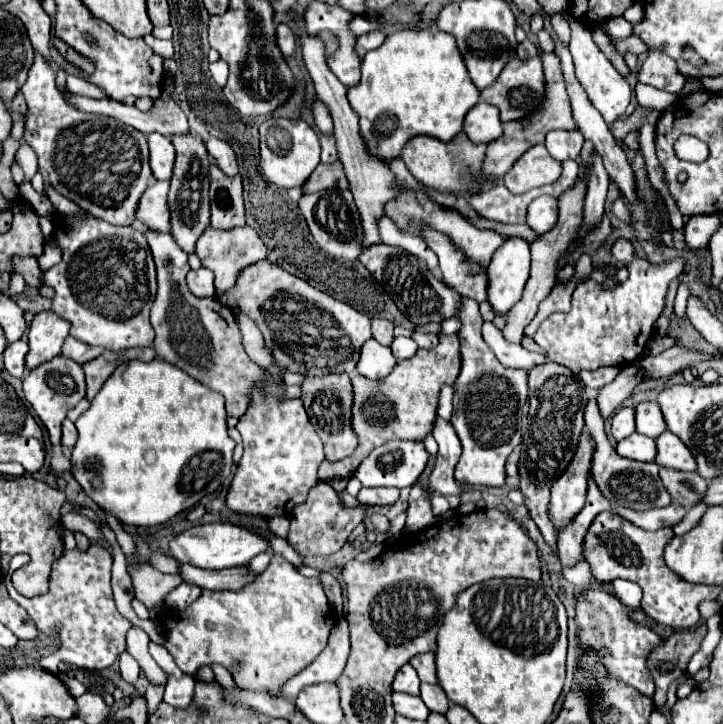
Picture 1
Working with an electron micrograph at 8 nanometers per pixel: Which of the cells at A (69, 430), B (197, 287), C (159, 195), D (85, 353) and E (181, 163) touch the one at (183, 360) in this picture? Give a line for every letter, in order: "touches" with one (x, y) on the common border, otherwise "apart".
A: apart
B: touches (192, 292)
C: touches (158, 231)
D: apart
E: touches (177, 244)

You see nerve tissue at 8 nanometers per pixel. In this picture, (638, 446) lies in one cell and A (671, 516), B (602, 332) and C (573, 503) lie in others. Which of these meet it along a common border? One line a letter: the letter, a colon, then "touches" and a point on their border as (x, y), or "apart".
A: apart
B: apart
C: apart

